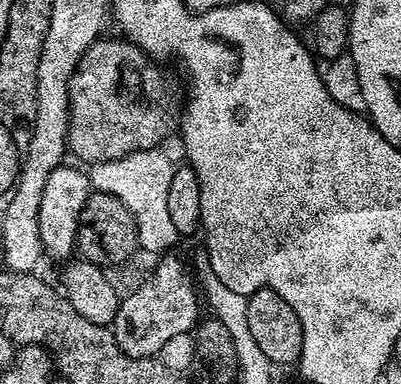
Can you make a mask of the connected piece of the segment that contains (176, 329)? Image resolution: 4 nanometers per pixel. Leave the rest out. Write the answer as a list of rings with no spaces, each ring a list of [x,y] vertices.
[[[165,255],[153,269],[153,274],[134,293],[120,298],[117,314],[111,324],[114,341],[131,357],[157,357],[163,343],[174,335],[193,333],[198,324],[197,299],[199,289],[190,266],[174,255]]]

